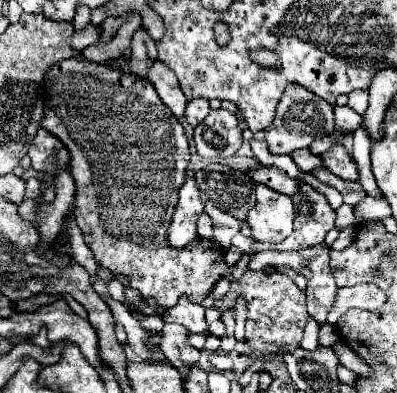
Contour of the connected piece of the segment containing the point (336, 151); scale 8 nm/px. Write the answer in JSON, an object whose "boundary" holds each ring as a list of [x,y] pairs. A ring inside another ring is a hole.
{"boundary":[[[335,144],[321,158],[323,158],[323,166],[329,172],[333,172],[335,176],[339,176],[343,180],[357,180],[359,178],[359,170],[355,168],[353,158],[349,156],[349,152],[345,150],[343,144]]]}

